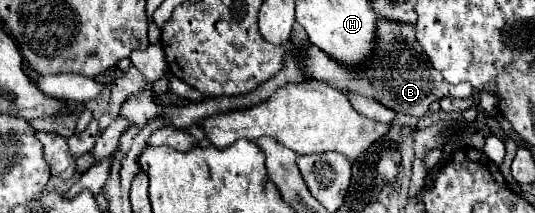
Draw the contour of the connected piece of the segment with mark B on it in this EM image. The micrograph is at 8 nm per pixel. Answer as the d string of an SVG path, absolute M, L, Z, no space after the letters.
M378 20L378 52L374 56L374 64L366 68L366 72L346 72L340 64L334 64L320 48L306 48L304 52L306 64L314 72L314 80L326 82L338 90L354 90L366 96L376 98L384 106L412 116L424 116L428 106L434 100L444 96L452 98L466 98L472 96L470 84L446 84L426 60L422 60L422 52L418 52L418 44L414 44L414 30L408 24L390 24L388 20Z

